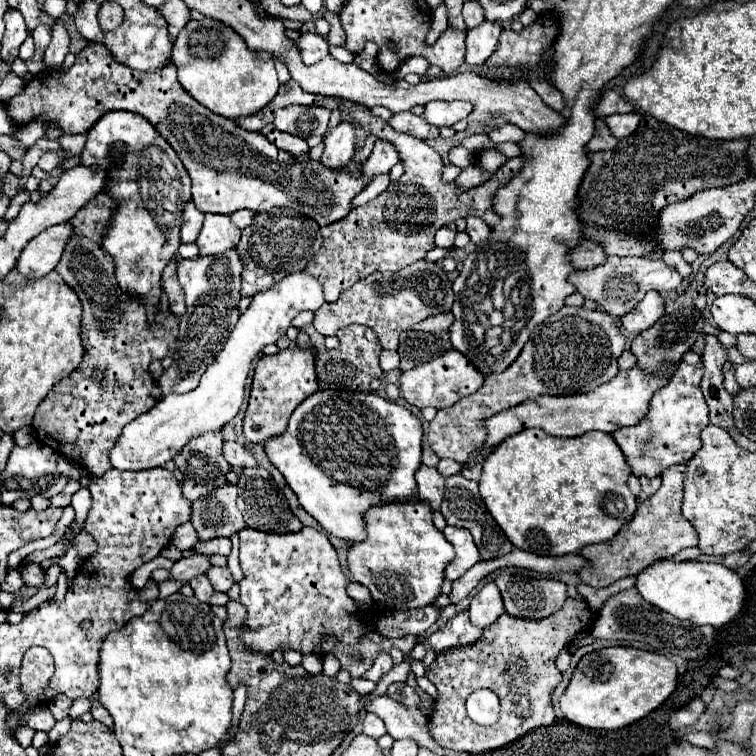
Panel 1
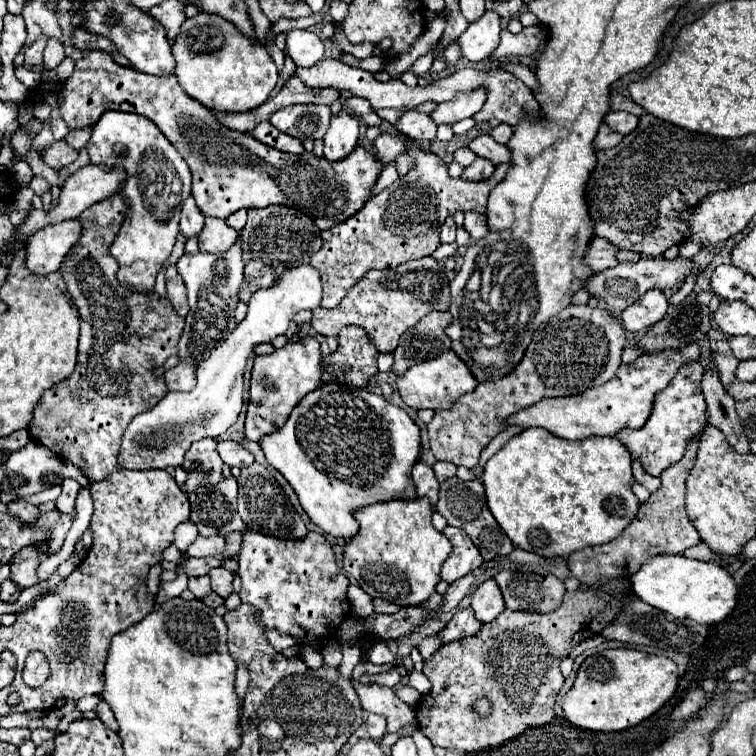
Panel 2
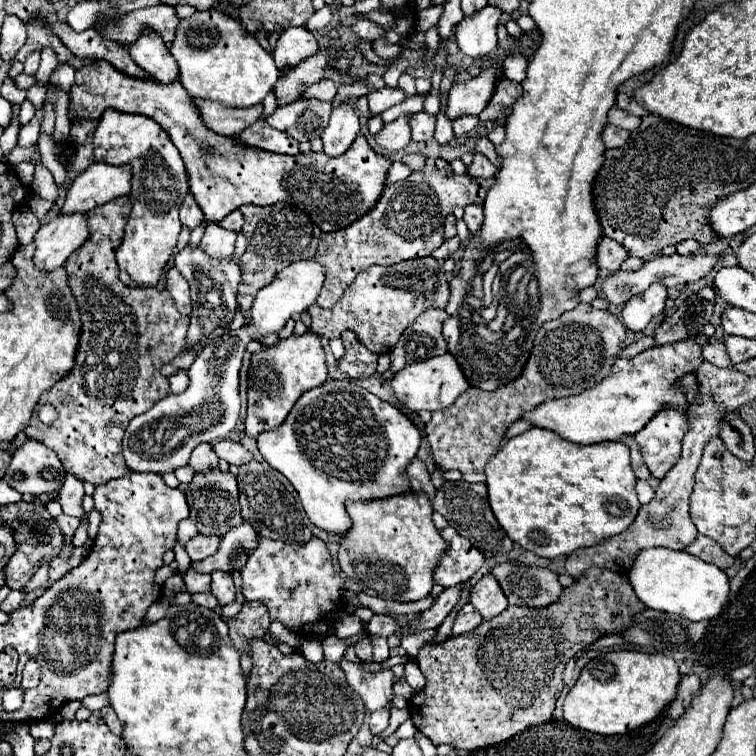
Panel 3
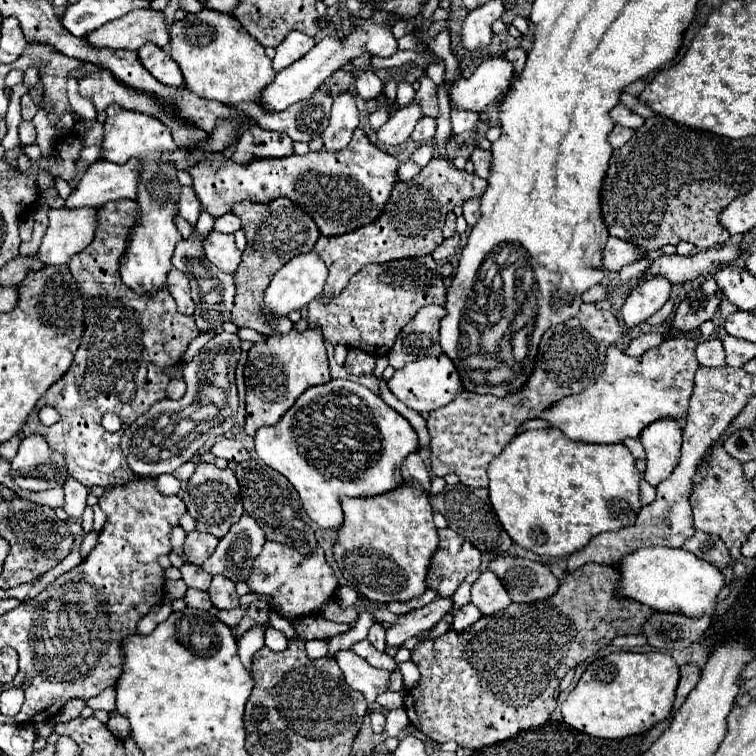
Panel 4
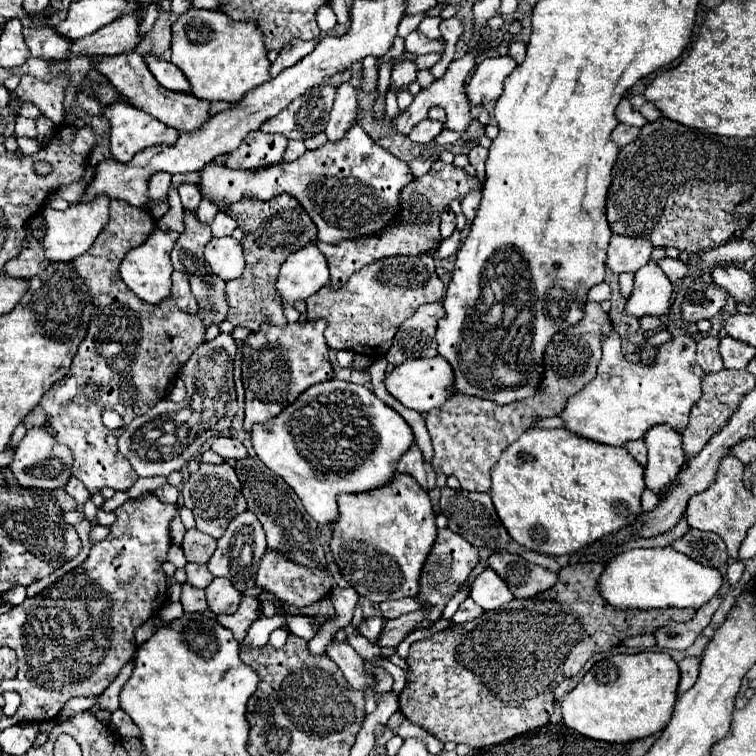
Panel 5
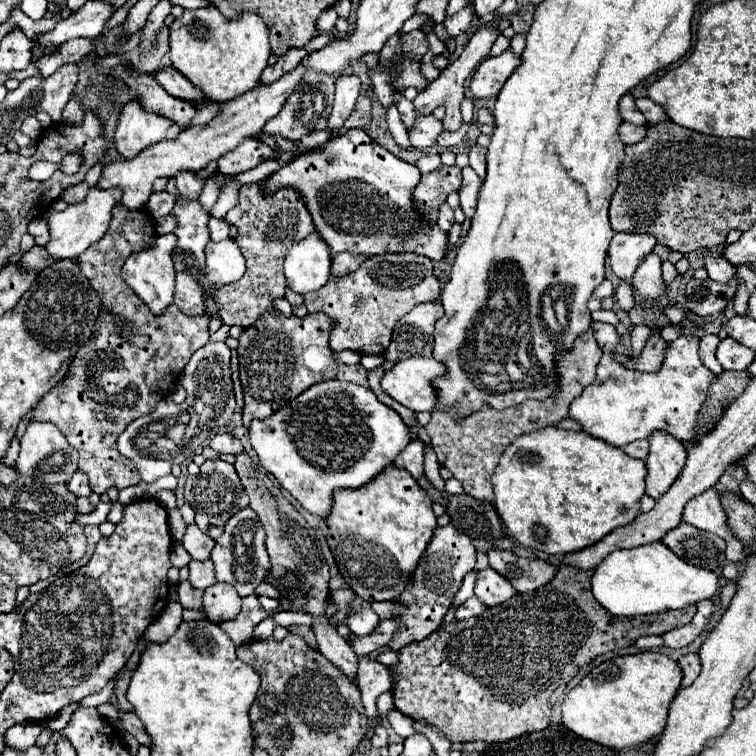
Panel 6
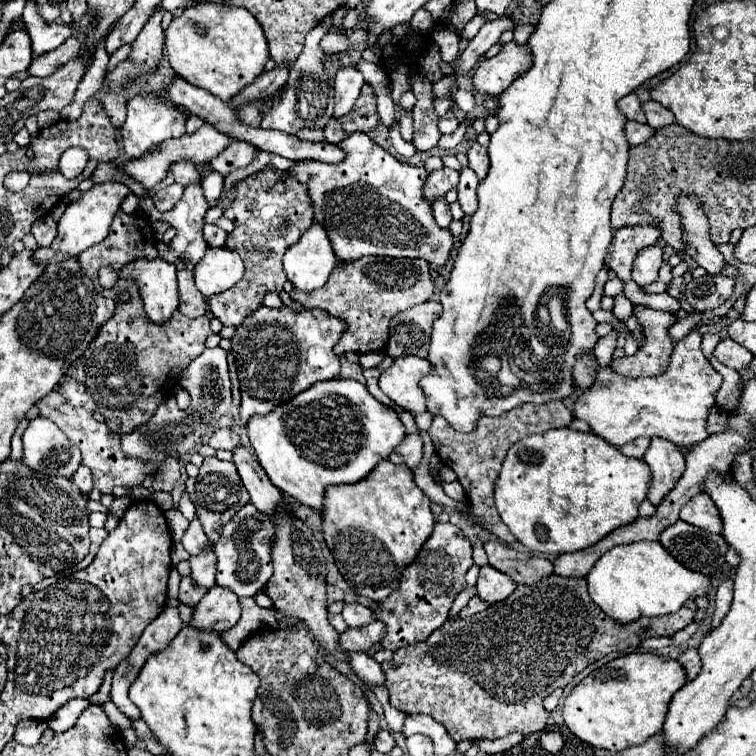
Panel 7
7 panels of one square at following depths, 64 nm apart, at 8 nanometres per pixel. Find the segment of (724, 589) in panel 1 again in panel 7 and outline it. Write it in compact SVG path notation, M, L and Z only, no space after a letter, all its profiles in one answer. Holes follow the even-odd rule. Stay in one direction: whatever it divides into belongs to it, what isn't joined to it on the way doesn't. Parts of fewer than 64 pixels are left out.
M634 542L608 550L588 572L590 598L616 622L630 624L642 616L662 616L676 612L688 598L708 594L712 584L700 572L688 572L676 564L660 542Z

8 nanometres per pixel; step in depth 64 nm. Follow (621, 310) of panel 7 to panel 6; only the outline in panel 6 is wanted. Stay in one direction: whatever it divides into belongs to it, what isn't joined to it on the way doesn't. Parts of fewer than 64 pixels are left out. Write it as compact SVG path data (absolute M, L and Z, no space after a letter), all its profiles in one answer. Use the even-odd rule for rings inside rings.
M620 280L618 290L616 290L616 304L618 304L618 308L624 310L624 312L630 312L630 310L634 308L632 290L630 290L630 286L628 286L626 282L622 282L622 280Z

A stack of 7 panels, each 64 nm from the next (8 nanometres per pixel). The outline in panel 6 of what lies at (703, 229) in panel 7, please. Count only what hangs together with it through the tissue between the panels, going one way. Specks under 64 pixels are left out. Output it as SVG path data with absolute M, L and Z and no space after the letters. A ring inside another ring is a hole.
M718 252L704 254L704 268L708 270L708 276L716 282L736 282L738 284L734 276L734 266Z

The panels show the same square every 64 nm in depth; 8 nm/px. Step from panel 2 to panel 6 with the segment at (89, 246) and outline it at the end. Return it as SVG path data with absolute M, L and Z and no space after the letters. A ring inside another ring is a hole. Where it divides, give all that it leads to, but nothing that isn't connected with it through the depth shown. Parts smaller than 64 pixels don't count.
M116 204L112 212L112 224L106 236L78 256L78 266L84 272L84 276L90 280L92 288L102 298L104 312L100 312L92 338L78 350L64 380L56 384L56 388L46 392L32 410L34 414L32 420L56 424L60 432L66 436L68 444L72 444L78 450L80 454L78 470L88 474L90 488L92 492L98 492L98 494L104 494L112 486L122 490L122 488L128 488L140 482L140 474L136 466L132 464L132 460L120 456L116 448L116 438L120 432L124 432L124 428L132 420L150 414L156 408L156 404L174 390L184 366L188 364L188 360L192 358L196 350L208 344L208 336L210 336L208 334L210 316L206 314L186 316L176 306L168 306L168 312L164 312L164 316L152 316L152 312L148 312L148 306L132 292L132 288L128 288L128 284L124 284L120 276L120 268L124 260L134 252L150 248L152 244L156 244L156 232L154 232L150 214L146 210L132 212L132 210L126 210L122 204ZM96 412L104 412L106 420L96 420L94 418Z

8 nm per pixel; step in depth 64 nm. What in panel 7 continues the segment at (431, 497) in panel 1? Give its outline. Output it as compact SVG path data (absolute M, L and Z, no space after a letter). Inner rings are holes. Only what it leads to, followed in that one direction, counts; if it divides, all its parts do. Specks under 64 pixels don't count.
M418 432L406 434L402 444L398 448L394 448L394 452L390 454L390 462L406 464L410 470L414 470L418 466L420 458L422 458L422 436Z

